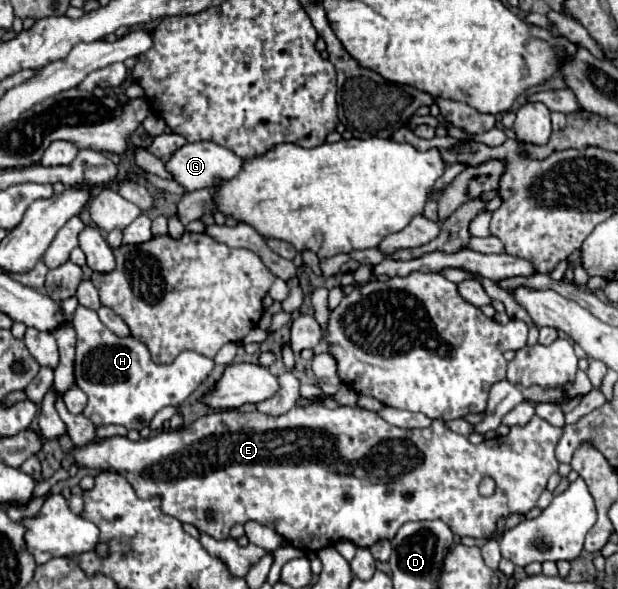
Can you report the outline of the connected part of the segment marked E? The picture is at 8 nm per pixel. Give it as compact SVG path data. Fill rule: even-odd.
M312 404L294 406L276 418L258 410L246 414L238 410L214 412L186 428L162 432L146 440L134 442L128 436L114 436L92 442L92 446L74 446L70 454L80 468L122 474L142 500L158 496L164 514L174 516L182 524L194 524L200 532L214 538L228 538L234 524L256 520L274 528L288 544L306 552L318 552L336 540L350 540L356 546L370 548L382 538L392 540L408 520L440 518L458 536L488 538L500 518L524 514L536 506L550 474L558 470L554 450L560 436L562 428L534 416L524 426L512 426L508 436L474 446L466 436L448 430L442 420L434 420L428 428L402 430L364 408L340 406L330 410ZM486 476L496 482L496 492L490 498L478 494L478 484ZM206 510L214 512L214 522L206 522Z

